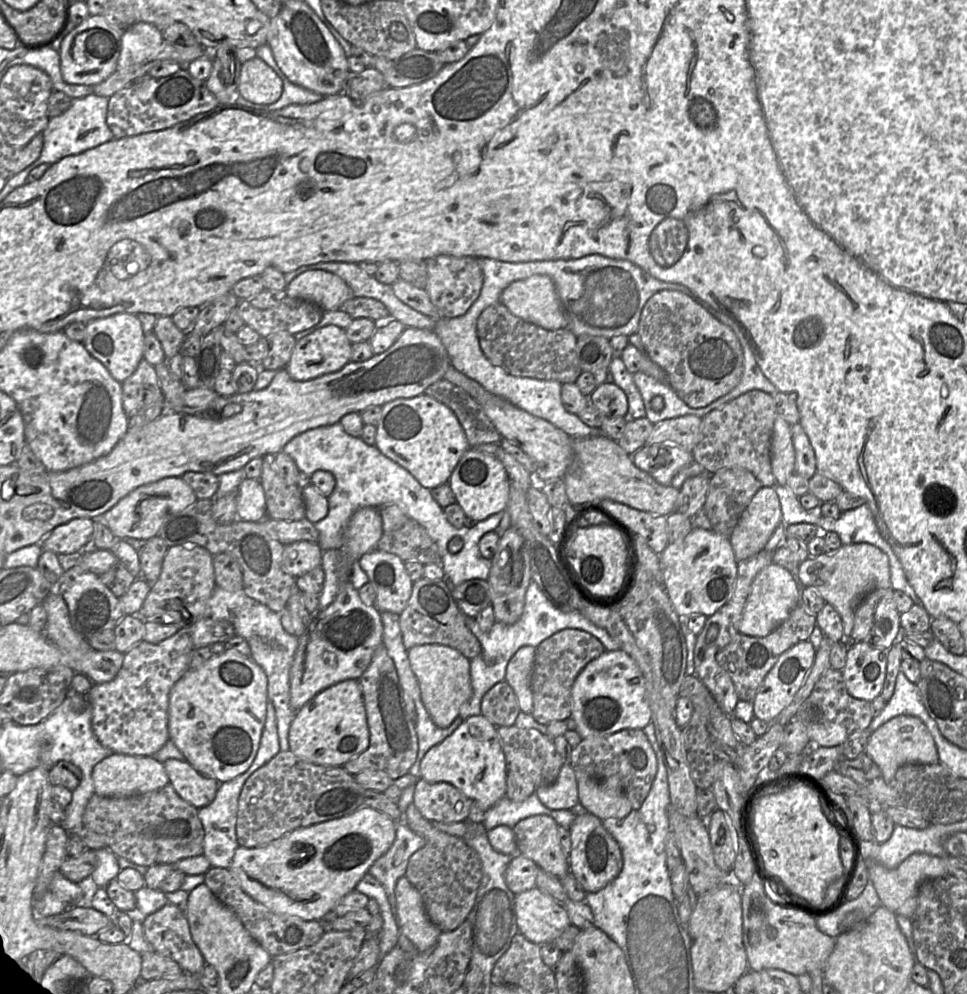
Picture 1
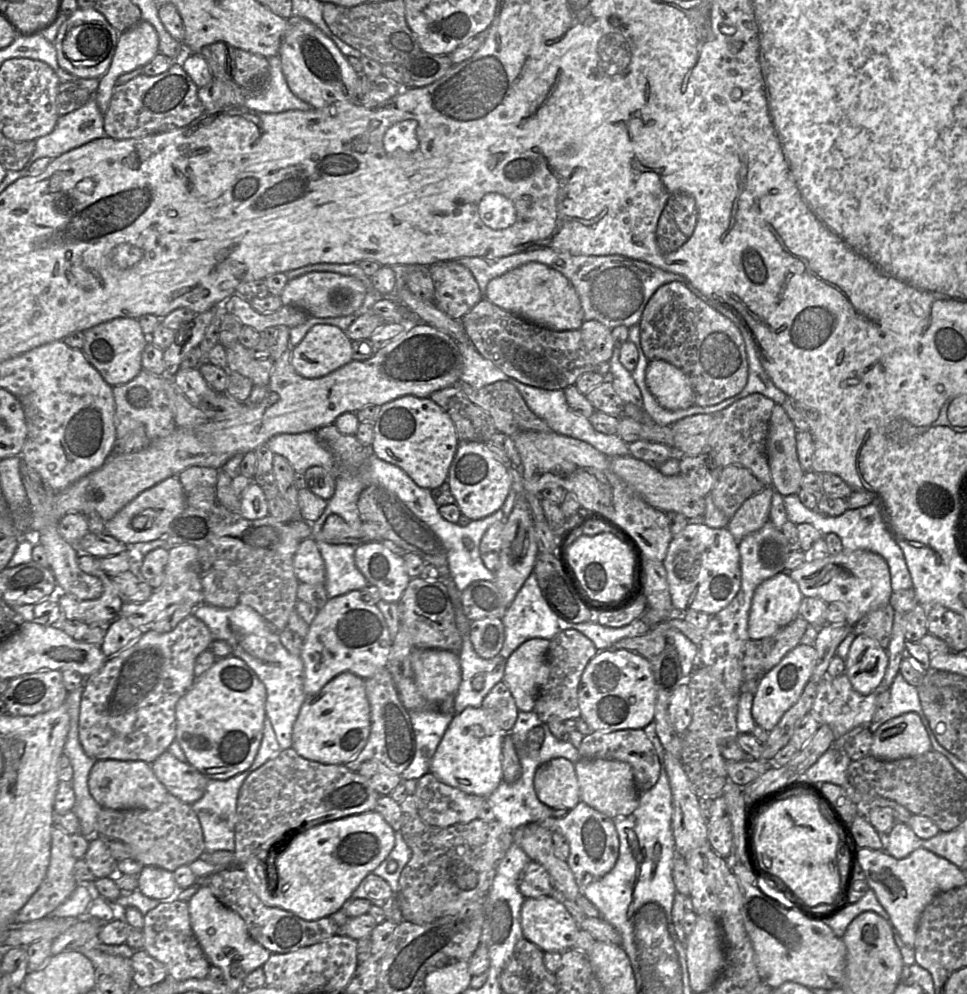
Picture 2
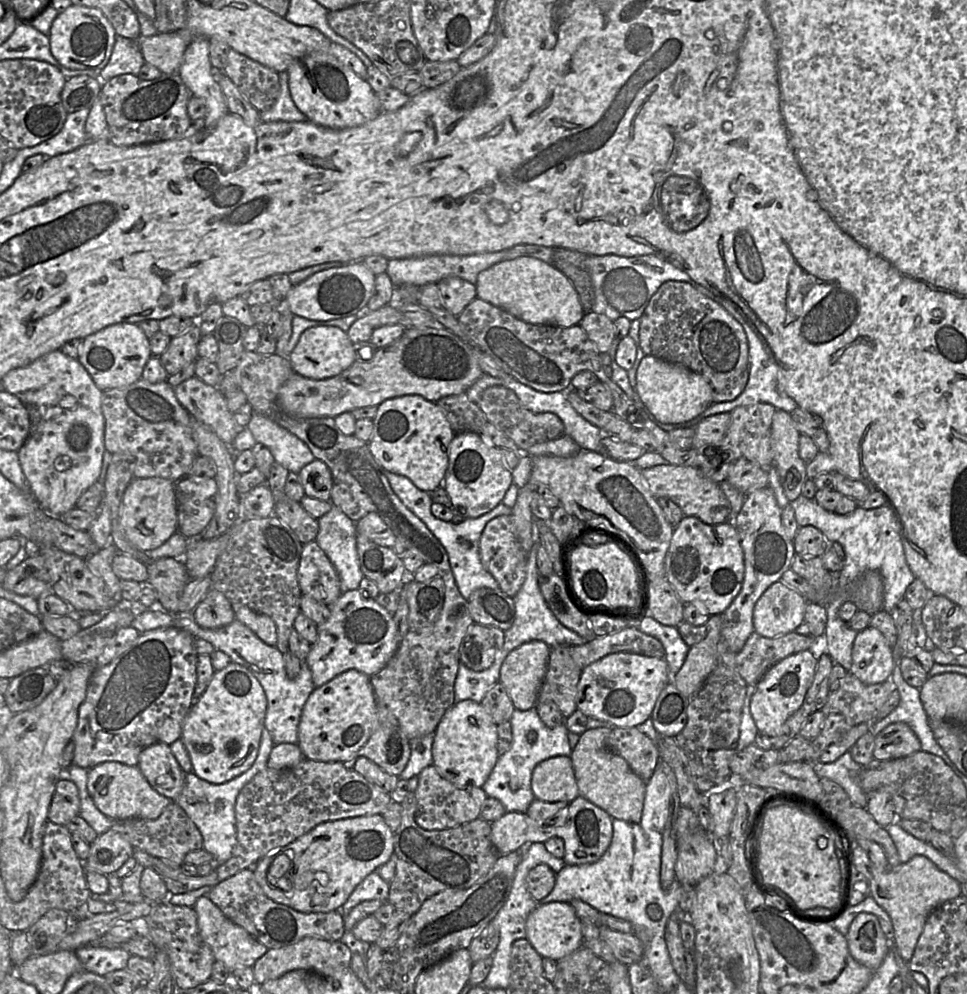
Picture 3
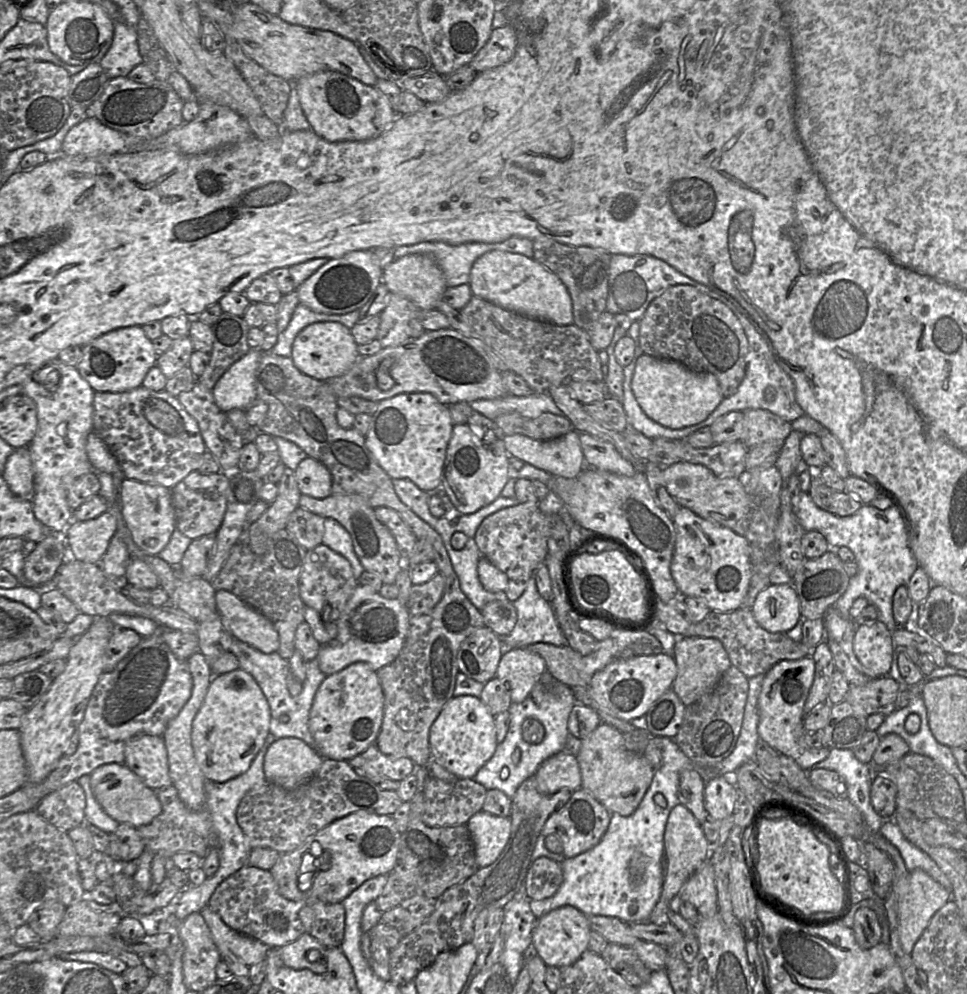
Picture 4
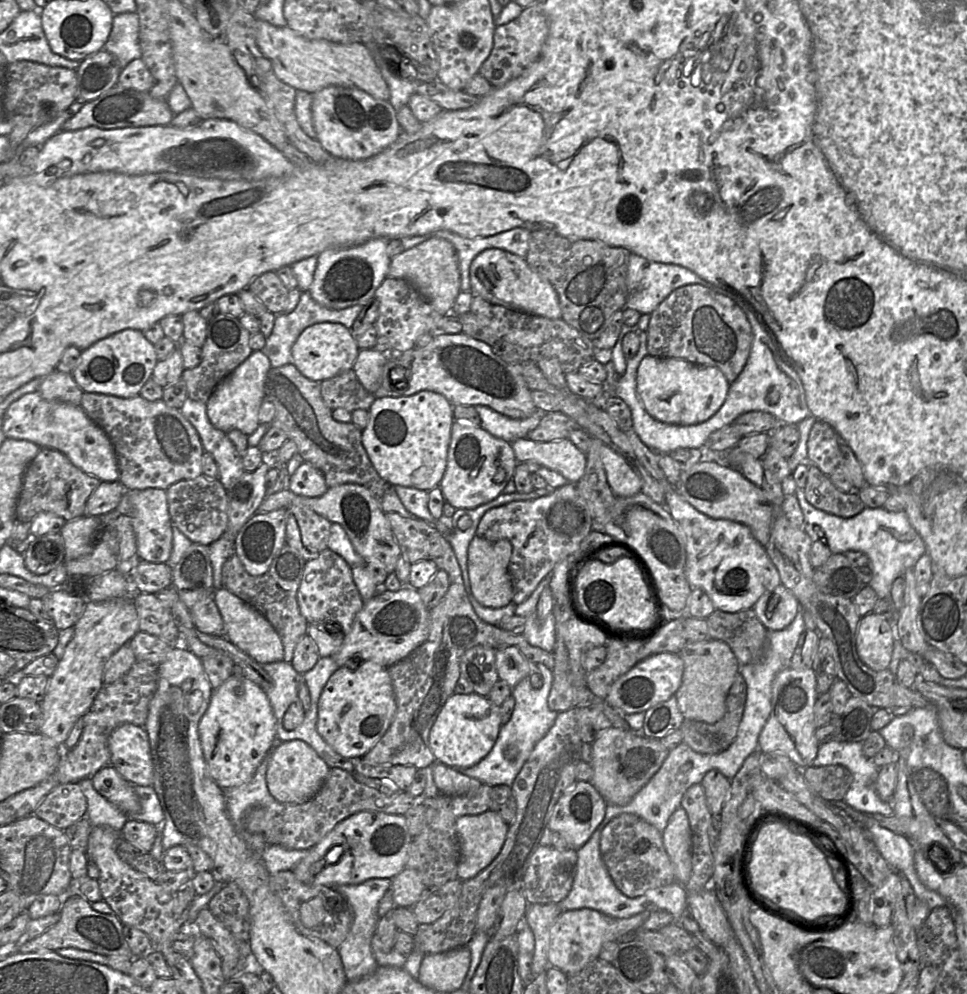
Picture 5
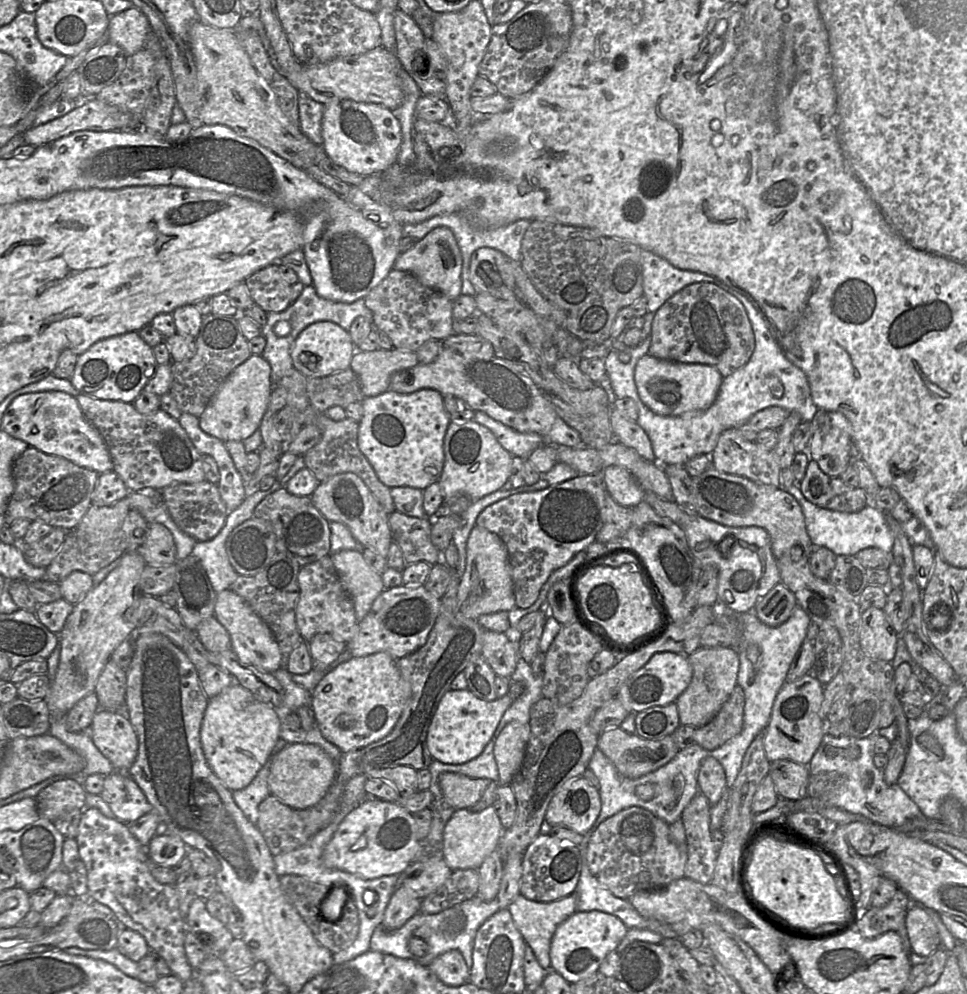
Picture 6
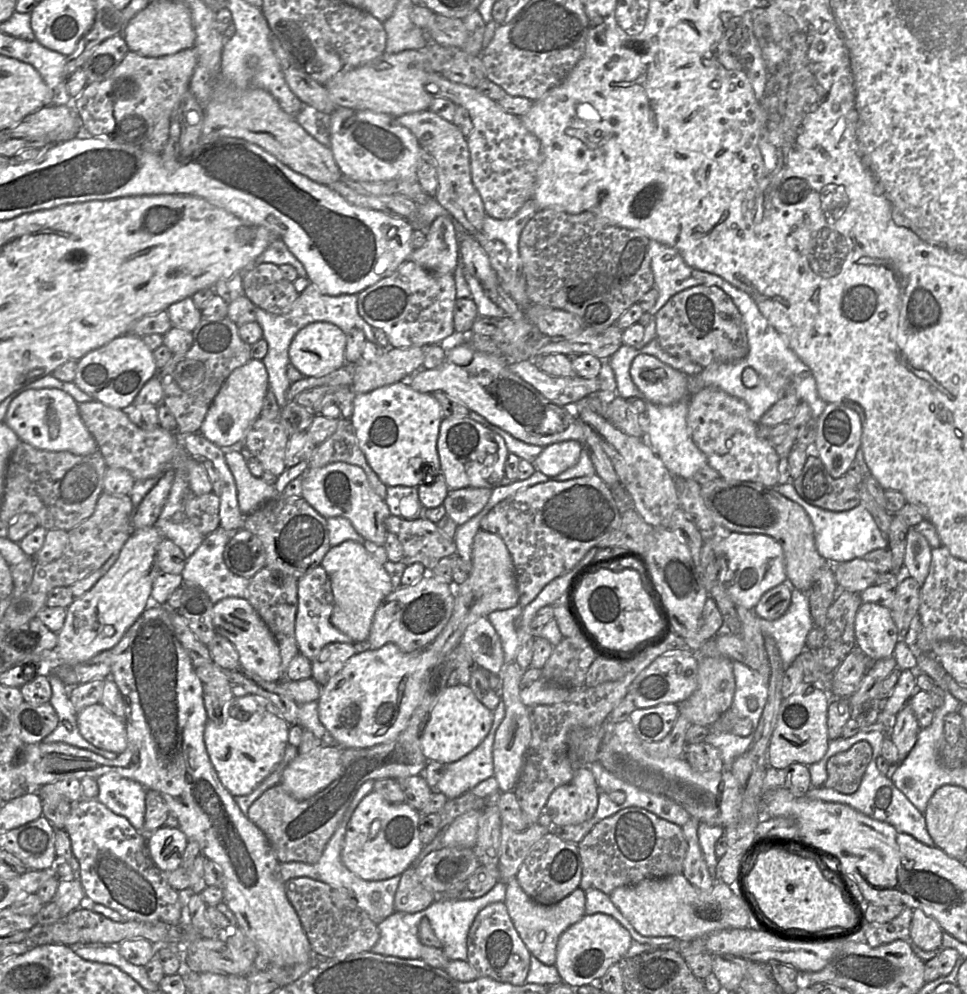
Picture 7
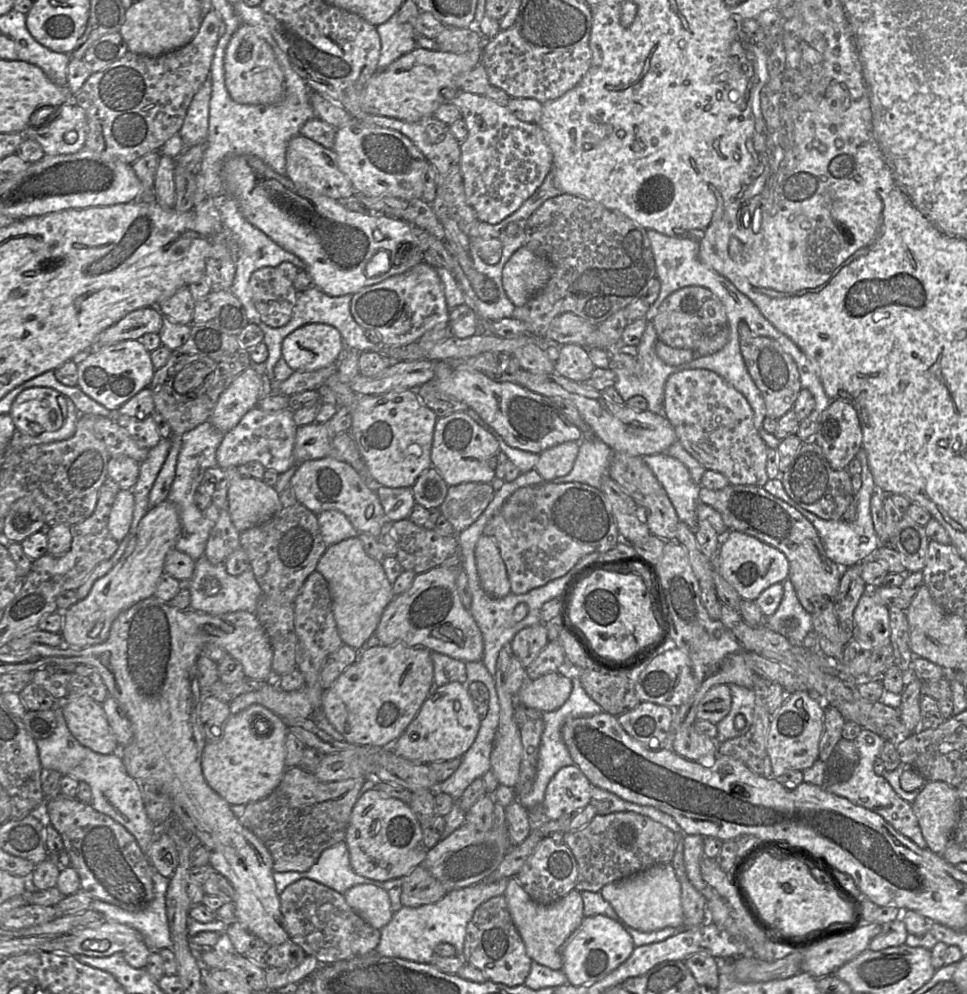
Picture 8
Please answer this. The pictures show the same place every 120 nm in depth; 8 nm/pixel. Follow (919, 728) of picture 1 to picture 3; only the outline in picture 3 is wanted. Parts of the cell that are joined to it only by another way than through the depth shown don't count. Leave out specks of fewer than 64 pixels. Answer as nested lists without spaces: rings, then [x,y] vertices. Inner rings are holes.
[[[903,722],[888,725],[875,736],[873,757],[891,760],[909,756],[921,750],[921,744],[913,730]]]

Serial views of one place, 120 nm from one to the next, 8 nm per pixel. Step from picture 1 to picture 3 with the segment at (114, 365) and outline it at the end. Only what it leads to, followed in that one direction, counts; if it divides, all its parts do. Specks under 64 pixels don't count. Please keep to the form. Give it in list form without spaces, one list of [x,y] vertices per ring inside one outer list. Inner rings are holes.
[[[121,322],[103,328],[85,337],[78,360],[90,374],[96,386],[101,391],[129,386],[142,378],[146,363],[151,358],[150,340],[136,323]]]

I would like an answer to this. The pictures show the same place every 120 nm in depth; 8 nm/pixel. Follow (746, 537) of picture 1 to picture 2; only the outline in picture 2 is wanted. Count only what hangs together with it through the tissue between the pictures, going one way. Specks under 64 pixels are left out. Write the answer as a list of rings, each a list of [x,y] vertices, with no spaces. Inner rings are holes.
[[[767,486],[745,500],[739,507],[727,525],[727,529],[736,541],[739,542],[746,535],[759,530],[770,520],[770,508],[774,491],[772,486]]]

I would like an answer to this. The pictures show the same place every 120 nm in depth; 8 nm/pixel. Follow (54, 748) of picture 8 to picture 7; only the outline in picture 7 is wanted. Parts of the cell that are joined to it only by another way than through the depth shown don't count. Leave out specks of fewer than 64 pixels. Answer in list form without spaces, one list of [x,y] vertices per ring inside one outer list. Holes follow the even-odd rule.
[[[52,665],[44,667],[40,674],[46,675],[49,678],[52,687],[52,696],[49,703],[58,715],[58,725],[42,741],[45,743],[62,742],[89,750],[109,760],[116,759],[118,756],[116,753],[95,747],[80,734],[77,726],[77,712],[69,698],[70,689],[52,672]],[[104,774],[97,779],[97,800],[115,814],[125,817],[140,833],[144,832],[146,788],[117,774]]]

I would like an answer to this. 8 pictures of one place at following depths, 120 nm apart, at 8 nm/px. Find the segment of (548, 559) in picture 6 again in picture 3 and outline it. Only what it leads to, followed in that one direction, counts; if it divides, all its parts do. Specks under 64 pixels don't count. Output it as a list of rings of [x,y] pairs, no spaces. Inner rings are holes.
[[[513,515],[497,516],[490,520],[480,539],[480,558],[484,567],[497,581],[500,589],[510,597],[514,597],[526,578],[528,553],[525,552],[516,536]]]

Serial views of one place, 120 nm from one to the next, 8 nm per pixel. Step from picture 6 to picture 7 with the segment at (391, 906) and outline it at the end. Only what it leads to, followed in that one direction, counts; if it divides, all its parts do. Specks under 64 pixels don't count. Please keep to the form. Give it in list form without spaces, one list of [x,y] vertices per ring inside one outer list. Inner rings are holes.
[[[409,867],[400,876],[394,897],[395,912],[416,913],[430,906],[437,896],[420,882],[416,867]]]

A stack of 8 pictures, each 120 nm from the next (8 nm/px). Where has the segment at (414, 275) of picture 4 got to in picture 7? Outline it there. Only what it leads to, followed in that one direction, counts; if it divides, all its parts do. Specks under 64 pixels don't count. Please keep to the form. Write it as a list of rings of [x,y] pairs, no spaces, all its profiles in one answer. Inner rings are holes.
[[[449,215],[437,217],[426,230],[424,245],[412,252],[412,261],[425,270],[454,274],[459,259],[459,236]]]

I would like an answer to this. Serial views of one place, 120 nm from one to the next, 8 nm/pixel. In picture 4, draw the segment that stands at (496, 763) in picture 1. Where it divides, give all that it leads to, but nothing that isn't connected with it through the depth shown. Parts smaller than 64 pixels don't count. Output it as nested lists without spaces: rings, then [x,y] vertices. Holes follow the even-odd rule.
[[[452,697],[430,728],[431,758],[458,779],[473,779],[497,748],[495,716],[480,698]]]

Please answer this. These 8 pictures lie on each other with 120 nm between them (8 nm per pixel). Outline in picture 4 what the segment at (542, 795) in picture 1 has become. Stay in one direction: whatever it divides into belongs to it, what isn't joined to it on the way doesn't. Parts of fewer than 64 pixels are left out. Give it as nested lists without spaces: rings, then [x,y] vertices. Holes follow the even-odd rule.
[[[562,751],[540,764],[534,774],[538,790],[552,795],[561,789],[571,792],[581,787],[582,777],[576,756]]]

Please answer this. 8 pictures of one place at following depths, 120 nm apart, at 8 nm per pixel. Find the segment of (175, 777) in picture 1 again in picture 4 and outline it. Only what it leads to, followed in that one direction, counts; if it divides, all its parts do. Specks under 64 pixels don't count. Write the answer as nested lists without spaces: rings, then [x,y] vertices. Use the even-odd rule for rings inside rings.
[[[161,736],[133,737],[126,742],[124,754],[124,765],[149,788],[158,790],[172,784],[167,749]]]

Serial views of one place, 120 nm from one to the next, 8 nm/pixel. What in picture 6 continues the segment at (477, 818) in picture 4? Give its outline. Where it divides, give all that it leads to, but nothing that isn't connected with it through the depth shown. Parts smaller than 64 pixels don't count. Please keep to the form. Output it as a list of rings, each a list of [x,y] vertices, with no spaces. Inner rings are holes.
[[[493,806],[480,812],[455,810],[443,832],[443,859],[452,870],[476,869],[486,857],[497,851],[504,828]]]

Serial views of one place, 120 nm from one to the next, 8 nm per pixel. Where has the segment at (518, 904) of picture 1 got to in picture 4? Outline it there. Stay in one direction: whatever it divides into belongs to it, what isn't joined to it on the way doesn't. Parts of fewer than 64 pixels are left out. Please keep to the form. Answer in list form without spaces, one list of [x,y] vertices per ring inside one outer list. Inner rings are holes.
[[[563,906],[537,919],[532,932],[532,945],[546,966],[561,968],[573,964],[588,950],[590,932],[587,915],[573,906]]]

